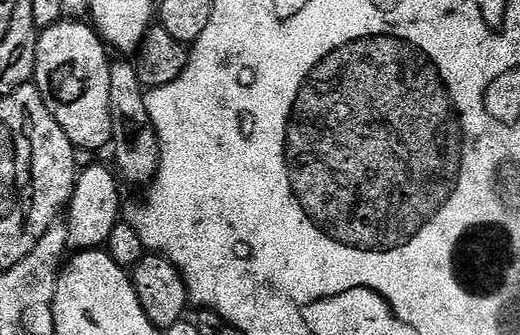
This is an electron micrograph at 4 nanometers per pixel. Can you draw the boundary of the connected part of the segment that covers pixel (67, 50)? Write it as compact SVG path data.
M59 22L45 29L38 38L33 83L44 98L52 118L56 118L64 134L68 134L68 138L78 150L107 147L112 138L112 114L108 110L112 60L111 57L106 57L106 52L108 53L108 48L102 37L86 22Z

